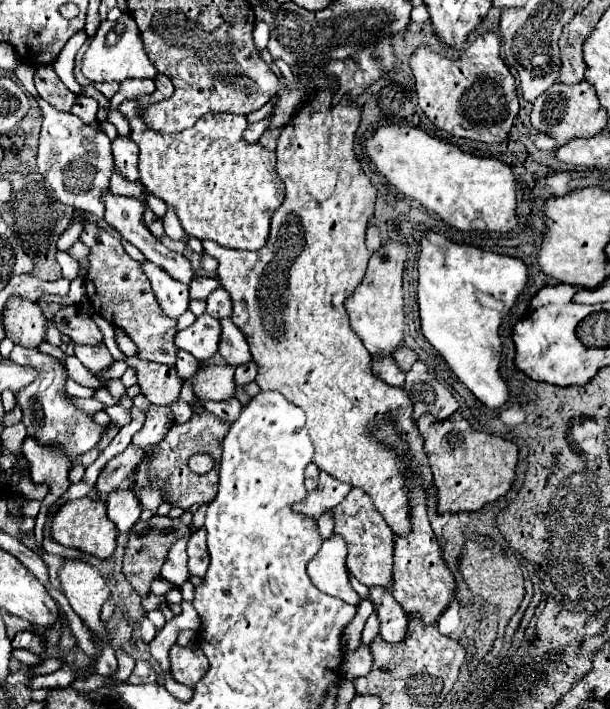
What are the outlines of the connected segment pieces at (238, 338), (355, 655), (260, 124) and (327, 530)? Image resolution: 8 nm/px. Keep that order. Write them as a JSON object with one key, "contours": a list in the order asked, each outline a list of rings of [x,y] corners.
{"contours":[[[[221,319],[221,327],[223,327],[223,335],[219,343],[219,353],[223,355],[227,365],[239,367],[239,365],[249,363],[251,353],[249,353],[249,345],[243,333],[233,325],[231,319]]],[[[361,645],[359,649],[347,653],[341,663],[341,674],[343,678],[354,680],[365,676],[371,669],[371,651],[367,645]]],[[[263,119],[263,121],[257,121],[257,123],[251,123],[251,125],[247,125],[247,129],[245,129],[245,133],[243,133],[243,139],[245,139],[245,143],[257,143],[259,141],[259,137],[263,135],[263,131],[267,129],[267,119]]],[[[327,511],[327,513],[319,519],[319,523],[317,523],[323,539],[327,539],[327,537],[331,537],[331,535],[333,535],[333,523],[331,523],[331,521],[333,521],[333,513],[331,513],[331,511]]]]}

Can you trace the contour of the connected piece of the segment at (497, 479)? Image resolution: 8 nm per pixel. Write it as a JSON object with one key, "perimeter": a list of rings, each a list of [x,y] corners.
{"perimeter":[[[431,413],[423,415],[417,421],[419,433],[425,439],[425,451],[431,461],[435,475],[435,485],[439,489],[437,513],[461,513],[461,511],[479,511],[487,503],[505,497],[515,485],[519,447],[513,441],[489,435],[489,433],[469,433],[461,425],[459,413],[451,419],[437,421]]]}

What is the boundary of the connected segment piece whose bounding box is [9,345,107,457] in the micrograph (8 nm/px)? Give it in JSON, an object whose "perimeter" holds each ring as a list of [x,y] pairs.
{"perimeter":[[[15,345],[9,359],[13,359],[19,365],[25,365],[25,367],[39,369],[39,377],[31,385],[27,385],[19,393],[15,393],[17,405],[23,411],[23,423],[27,427],[27,437],[33,437],[39,445],[63,447],[63,451],[69,457],[79,457],[101,441],[107,427],[95,423],[91,413],[83,413],[79,407],[75,407],[71,397],[65,393],[67,375],[65,375],[65,367],[61,365],[59,359],[45,355],[37,349],[25,349],[21,345]]]}

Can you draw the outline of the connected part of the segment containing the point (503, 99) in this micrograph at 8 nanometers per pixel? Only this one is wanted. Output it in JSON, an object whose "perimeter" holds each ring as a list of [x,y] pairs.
{"perimeter":[[[485,33],[473,41],[473,55],[461,55],[459,61],[445,59],[419,47],[411,57],[411,71],[415,75],[415,91],[419,107],[429,121],[455,137],[465,137],[483,143],[501,143],[507,139],[511,125],[519,113],[515,79],[499,55],[499,37]]]}

